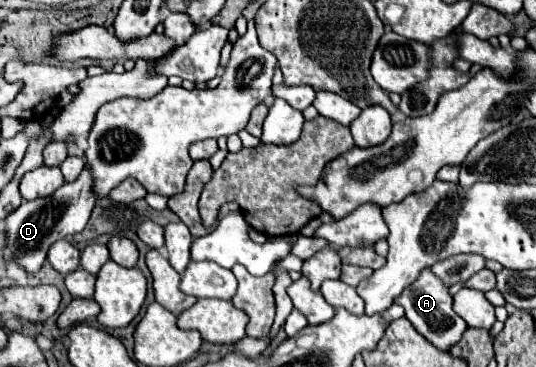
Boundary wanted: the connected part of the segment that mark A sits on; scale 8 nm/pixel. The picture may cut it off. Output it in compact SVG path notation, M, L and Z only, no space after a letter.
M430 267L422 269L418 279L410 287L406 287L394 299L394 303L402 305L406 309L406 319L414 325L414 329L418 333L428 337L432 341L432 345L436 345L438 349L446 349L448 351L450 347L454 347L460 341L460 337L468 329L466 321L462 321L462 317L458 317L454 313L454 309L452 309L452 295L448 291L448 285L440 277L436 277Z

